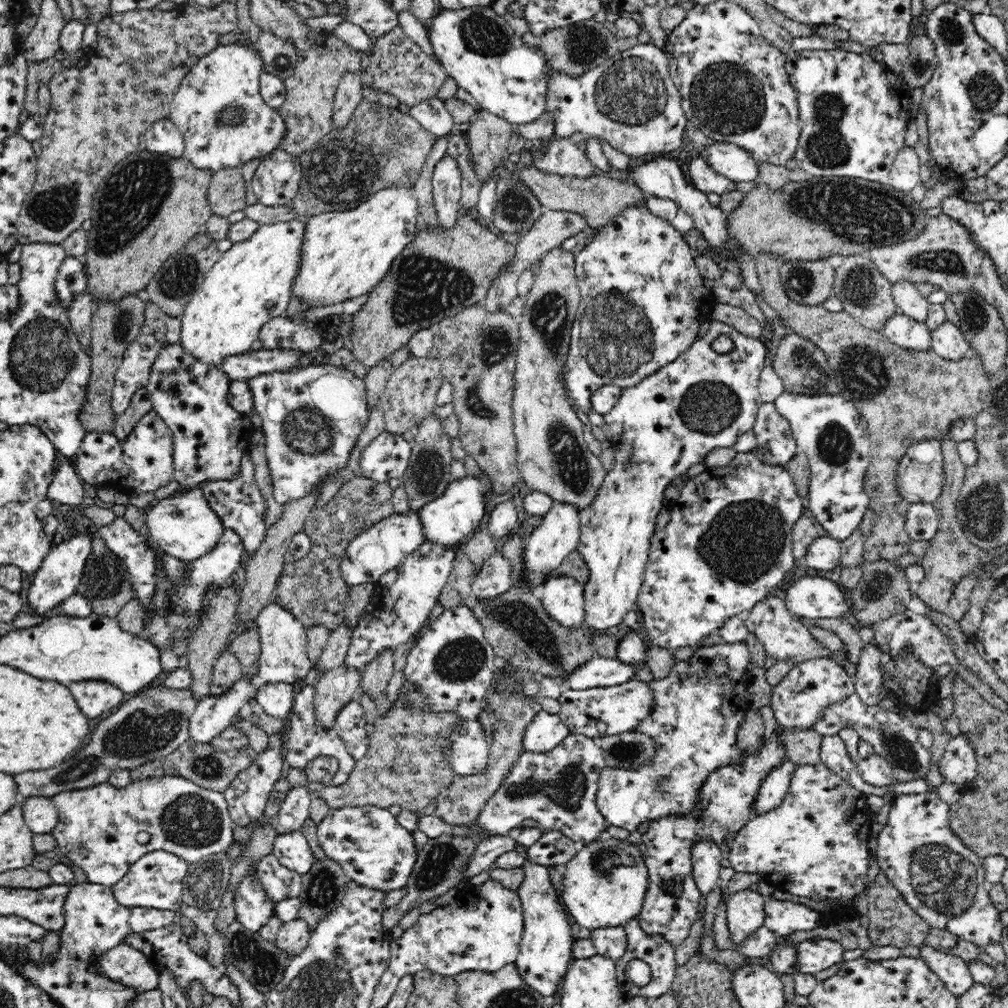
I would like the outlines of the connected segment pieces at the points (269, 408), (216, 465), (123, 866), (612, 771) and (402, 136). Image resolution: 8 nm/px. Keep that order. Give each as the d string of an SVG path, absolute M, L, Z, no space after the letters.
M312 363L311 365L300 367L294 371L276 371L268 374L260 374L260 376L256 376L256 378L248 378L248 380L244 381L248 383L248 387L250 387L250 391L252 391L254 408L256 412L258 412L258 416L262 419L260 430L263 432L265 438L265 453L272 479L273 497L276 499L276 502L282 505L286 504L286 502L290 502L290 500L300 500L300 498L308 496L308 492L312 492L312 490L320 484L320 480L327 480L328 483L334 480L334 478L338 476L338 472L348 464L350 454L352 454L352 448L354 448L354 444L358 442L358 436L362 434L362 430L364 430L368 422L369 412L364 379L356 377L353 371L347 367L332 366L329 363Z
M164 343L154 359L146 391L149 393L153 411L164 419L164 423L172 431L173 475L182 488L194 487L200 482L232 480L232 476L238 476L240 472L241 460L250 445L255 428L248 413L239 413L228 403L231 381L222 368L196 359L180 343Z
M164 775L161 777L150 776L150 778L144 778L136 781L132 781L128 786L124 788L116 788L107 782L102 784L96 784L92 788L84 788L80 790L72 790L66 792L60 792L50 797L50 800L56 805L59 812L59 819L53 830L54 838L57 842L57 852L61 852L65 860L71 864L76 865L85 872L87 882L91 884L102 884L103 886L114 887L118 881L122 880L128 869L134 864L141 856L144 856L147 852L164 850L170 853L174 853L184 859L186 863L192 864L198 862L200 859L204 859L210 855L226 852L230 845L233 843L234 836L232 830L234 830L235 824L232 822L231 816L229 815L228 803L226 802L224 793L202 788L195 782L188 780L182 776L168 776Z
M746 641L712 646L696 645L694 654L684 662L678 661L666 678L654 679L649 683L655 705L635 730L652 737L658 743L655 752L658 760L654 760L650 765L638 765L633 769L606 766L601 770L596 806L604 815L608 826L620 826L632 833L642 822L658 820L670 814L690 814L696 806L698 792L708 774L712 774L720 766L735 764L740 760L741 749L737 746L737 733L750 709L750 702L746 698L750 664L751 657Z
M366 100L360 101L349 124L340 129L332 128L313 148L299 157L304 176L300 182L298 195L290 205L305 217L325 212L344 212L356 208L372 194L382 189L405 186L411 188L420 176L425 159L432 152L438 138L425 131L411 115L402 114L396 107L382 107Z

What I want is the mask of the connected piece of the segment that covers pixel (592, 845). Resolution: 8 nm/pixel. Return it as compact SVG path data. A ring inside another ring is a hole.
M603 833L598 840L579 846L577 853L565 864L561 901L570 916L573 916L580 926L588 930L602 927L615 927L626 924L640 912L648 886L648 871L643 856L637 845L627 840L620 840Z

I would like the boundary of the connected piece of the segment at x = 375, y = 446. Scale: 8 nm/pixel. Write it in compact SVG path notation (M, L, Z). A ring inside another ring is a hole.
M383 431L361 452L361 476L368 477L378 483L388 482L390 478L402 479L411 459L411 447L412 444L406 441L402 435Z

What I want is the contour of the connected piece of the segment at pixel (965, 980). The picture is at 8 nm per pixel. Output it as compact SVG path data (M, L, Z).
M930 945L920 946L921 959L934 971L950 992L957 997L964 994L974 983L964 958L943 953Z

